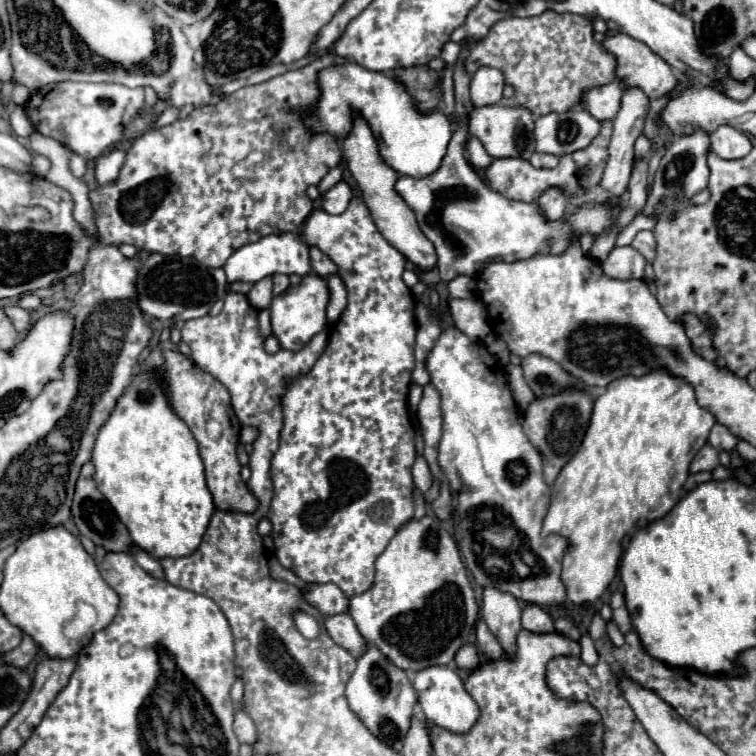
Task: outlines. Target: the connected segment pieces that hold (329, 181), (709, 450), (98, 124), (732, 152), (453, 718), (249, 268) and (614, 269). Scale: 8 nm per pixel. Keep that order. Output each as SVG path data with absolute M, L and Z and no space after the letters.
M336 168L336 170L330 170L326 176L324 176L324 180L318 184L318 190L320 190L320 194L324 194L324 192L328 192L336 182L340 182L342 180L342 168Z
M702 446L702 450L696 454L696 458L692 460L690 464L690 472L712 472L714 468L720 466L720 458L718 458L718 452L712 448L712 446Z
M58 82L38 104L40 122L36 122L36 130L62 142L82 158L96 160L120 144L124 128L140 110L144 110L144 88L126 88L122 84Z
M720 126L710 134L710 150L714 154L718 154L720 158L726 160L736 160L736 158L744 158L750 150L752 150L752 142L748 138L748 134L732 128L732 126Z
M428 666L424 670L418 670L414 674L412 686L418 692L418 702L430 722L458 734L464 734L464 730L470 730L476 724L476 702L472 702L470 694L464 690L460 676L450 666Z
M280 234L280 236L264 236L258 242L244 244L240 250L236 250L224 264L224 272L228 276L228 282L244 280L244 282L258 282L266 278L268 274L298 274L306 276L312 272L310 268L310 256L308 246L304 246L300 234Z
M616 246L606 258L606 262L602 262L604 274L618 280L644 278L644 268L646 268L644 256L632 246Z

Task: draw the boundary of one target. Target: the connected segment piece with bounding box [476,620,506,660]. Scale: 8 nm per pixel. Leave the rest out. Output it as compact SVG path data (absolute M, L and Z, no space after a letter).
M482 620L476 626L476 638L478 638L480 650L486 654L488 660L498 660L498 658L504 658L506 656L502 644L496 640L496 636L488 630L488 626Z

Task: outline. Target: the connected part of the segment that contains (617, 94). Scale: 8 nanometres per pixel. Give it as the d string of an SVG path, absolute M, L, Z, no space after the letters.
M614 80L606 86L600 88L592 88L584 94L584 106L586 110L600 120L610 120L616 116L616 112L620 110L620 100L622 100L624 88L620 80Z

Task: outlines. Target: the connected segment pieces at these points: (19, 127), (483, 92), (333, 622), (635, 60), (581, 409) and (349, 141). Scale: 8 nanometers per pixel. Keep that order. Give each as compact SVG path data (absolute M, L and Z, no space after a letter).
M12 110L12 114L10 114L10 126L12 126L16 136L30 136L32 134L30 128L28 128L28 118L26 116L20 118L20 110Z
M482 66L472 76L470 82L470 98L476 108L498 104L502 100L502 88L504 88L504 76L496 68Z
M336 614L336 618L326 618L324 622L326 632L330 634L330 638L346 648L354 658L360 658L366 652L368 642L364 640L364 636L358 632L354 620L348 614Z
M620 32L612 34L602 42L602 46L616 56L616 60L618 60L616 76L624 82L624 86L640 86L644 90L644 94L648 94L648 98L668 96L676 88L678 78L676 78L672 66L668 62L664 62L658 54L654 54L648 46L630 38L628 34L620 34Z
M566 390L552 398L536 398L524 412L524 432L532 446L540 452L544 462L544 482L548 486L554 484L562 466L576 454L580 442L584 438L584 430L588 428L588 418L592 416L592 400L588 392L582 390Z
M356 120L352 134L348 134L348 138L340 140L340 144L344 148L344 160L348 162L348 168L362 190L362 198L364 198L366 206L370 208L372 220L374 220L376 228L380 230L380 234L386 238L386 242L390 246L394 246L398 252L402 252L406 256L406 260L410 260L414 266L418 266L422 270L432 270L438 262L436 250L434 250L432 242L422 234L412 210L396 194L394 184L398 178L398 172L394 172L388 164L384 164L380 160L380 154L376 150L376 140L372 138L368 124L364 120Z

